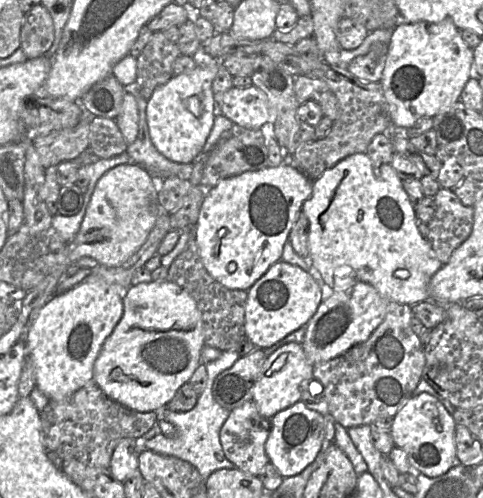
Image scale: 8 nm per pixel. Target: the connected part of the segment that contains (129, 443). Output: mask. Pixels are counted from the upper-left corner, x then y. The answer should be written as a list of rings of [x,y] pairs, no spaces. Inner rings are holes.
[[[125,438],[119,441],[115,447],[109,470],[115,480],[124,482],[127,478],[138,470],[138,458],[143,450],[144,438]]]

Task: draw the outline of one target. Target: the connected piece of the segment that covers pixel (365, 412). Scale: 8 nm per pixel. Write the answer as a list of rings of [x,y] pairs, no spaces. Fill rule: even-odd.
[[[388,302],[385,318],[371,336],[344,354],[312,364],[312,377],[321,383],[329,415],[349,429],[371,425],[380,417],[394,417],[412,397],[425,367],[424,345],[411,329],[410,305]]]

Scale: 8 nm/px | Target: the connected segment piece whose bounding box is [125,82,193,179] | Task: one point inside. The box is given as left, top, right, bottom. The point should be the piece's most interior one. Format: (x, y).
(142, 151)

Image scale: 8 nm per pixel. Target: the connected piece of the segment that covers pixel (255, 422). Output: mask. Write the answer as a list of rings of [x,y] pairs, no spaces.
[[[253,401],[230,411],[229,417],[220,430],[220,442],[225,457],[238,470],[247,474],[258,476],[269,463],[265,452],[265,443],[270,434],[270,419],[263,417],[257,410]]]

